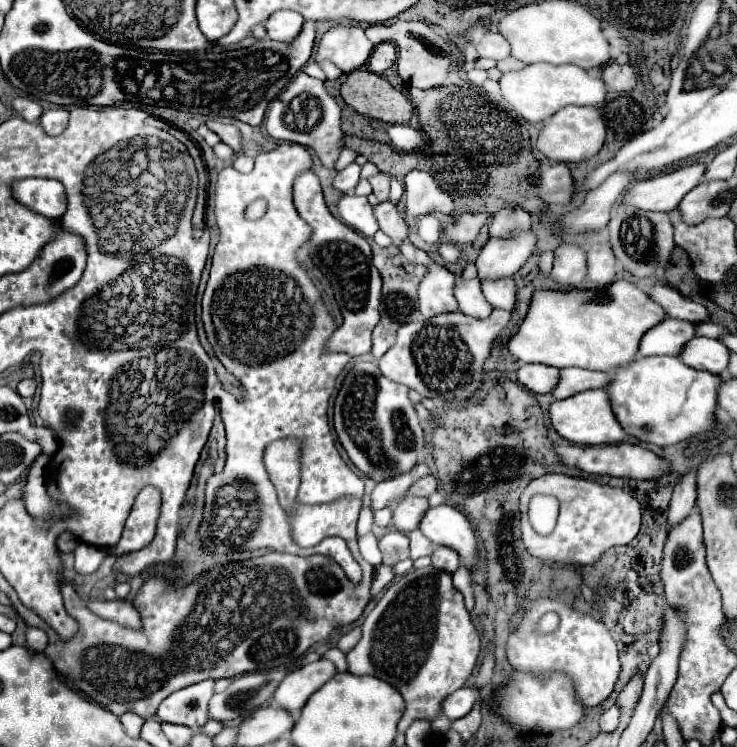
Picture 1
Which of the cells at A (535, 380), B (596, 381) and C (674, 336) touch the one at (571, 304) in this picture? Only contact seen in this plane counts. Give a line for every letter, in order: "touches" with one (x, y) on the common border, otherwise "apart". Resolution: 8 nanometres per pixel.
A: touches (540, 363)
B: touches (584, 368)
C: touches (646, 331)

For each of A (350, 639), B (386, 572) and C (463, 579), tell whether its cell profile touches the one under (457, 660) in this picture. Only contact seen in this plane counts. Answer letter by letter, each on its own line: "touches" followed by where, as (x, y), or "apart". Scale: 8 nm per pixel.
A: touches (358, 641)
B: touches (386, 587)
C: touches (460, 593)

